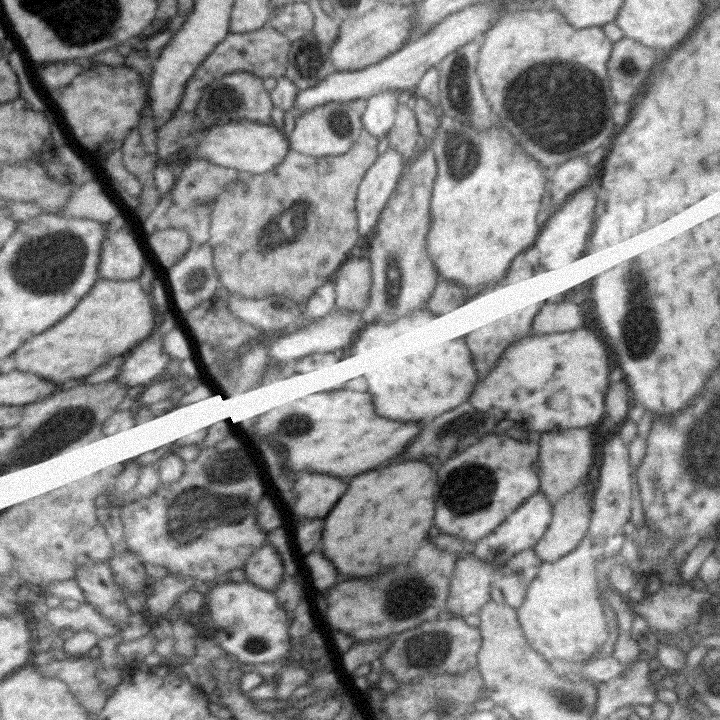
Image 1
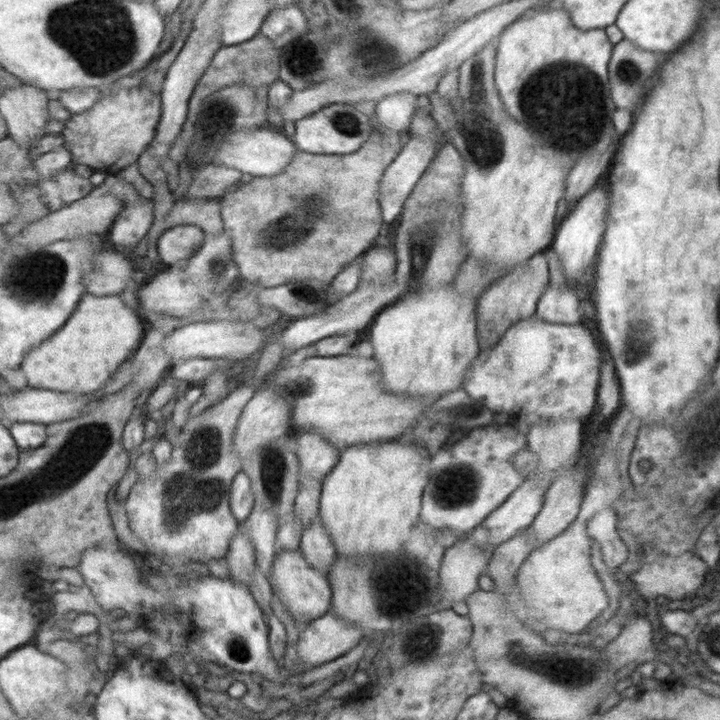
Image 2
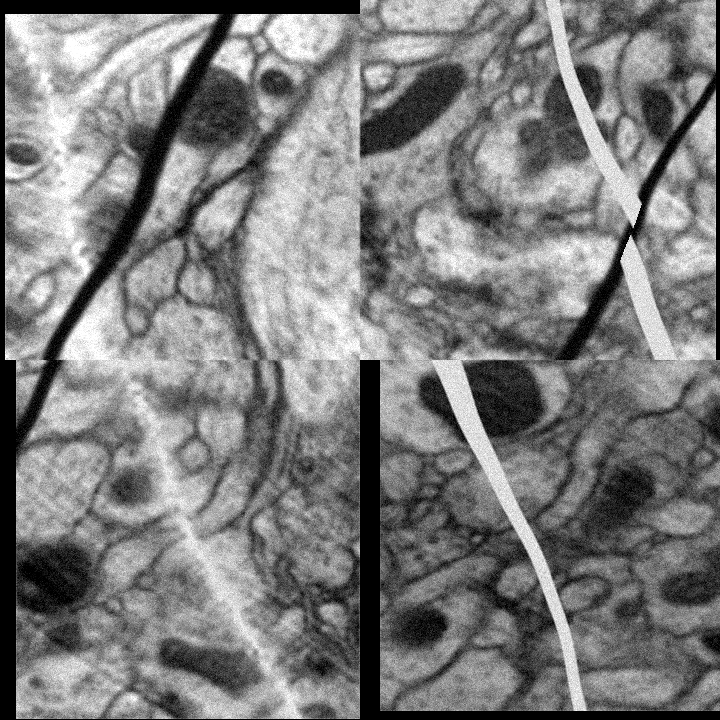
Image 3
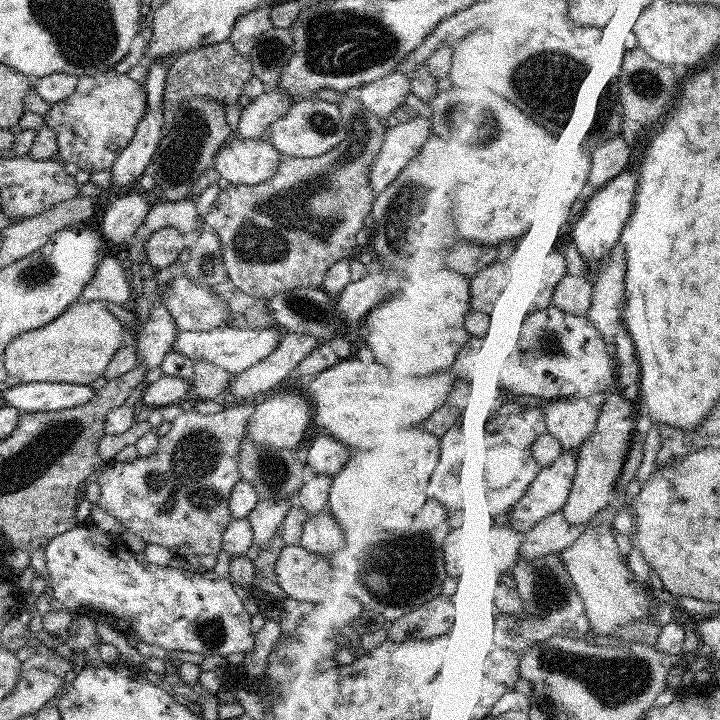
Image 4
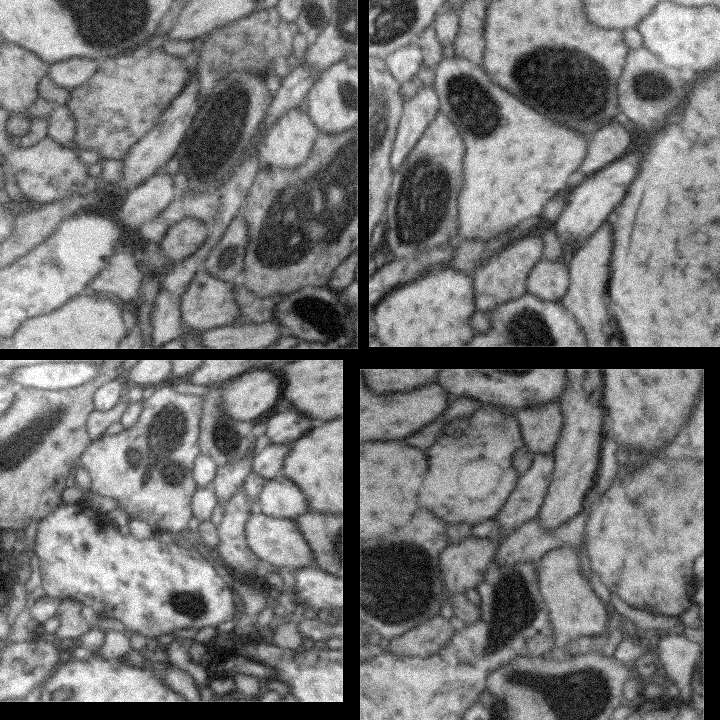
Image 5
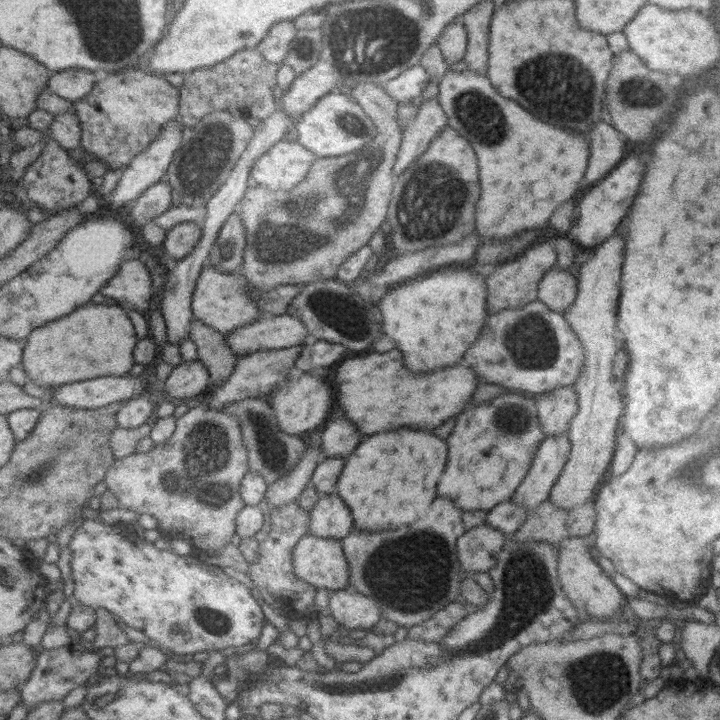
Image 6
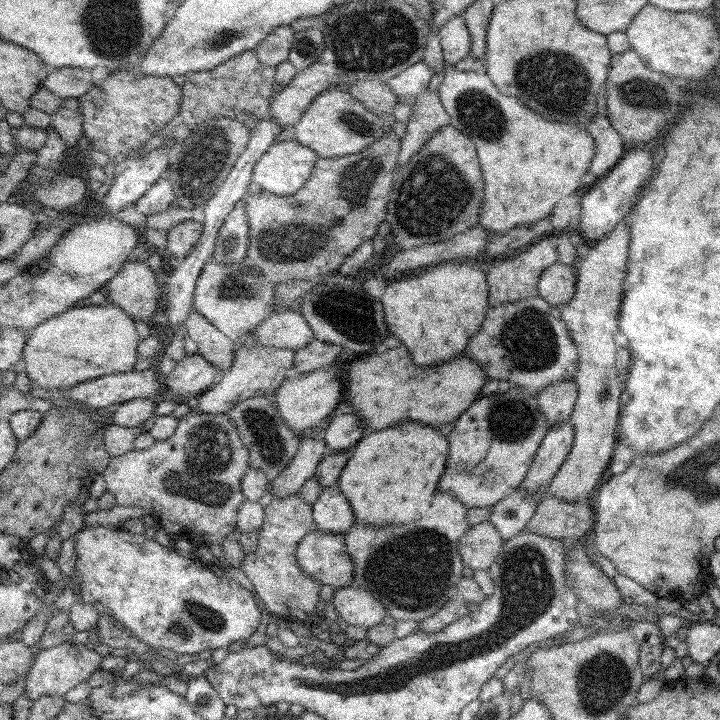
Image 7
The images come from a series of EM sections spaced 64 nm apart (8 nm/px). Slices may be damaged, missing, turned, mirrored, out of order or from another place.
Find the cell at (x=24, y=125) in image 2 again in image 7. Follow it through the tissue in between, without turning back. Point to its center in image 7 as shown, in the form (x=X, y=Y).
(x=18, y=74)

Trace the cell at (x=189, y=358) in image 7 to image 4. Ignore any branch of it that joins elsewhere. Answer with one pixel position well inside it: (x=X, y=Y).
(x=164, y=393)

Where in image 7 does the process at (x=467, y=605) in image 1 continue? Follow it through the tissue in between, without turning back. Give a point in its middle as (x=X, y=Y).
(x=481, y=546)

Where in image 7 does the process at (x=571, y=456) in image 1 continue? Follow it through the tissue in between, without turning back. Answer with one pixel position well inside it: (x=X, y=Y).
(x=558, y=401)

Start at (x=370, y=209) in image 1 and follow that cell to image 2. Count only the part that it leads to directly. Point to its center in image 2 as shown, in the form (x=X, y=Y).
(x=397, y=184)

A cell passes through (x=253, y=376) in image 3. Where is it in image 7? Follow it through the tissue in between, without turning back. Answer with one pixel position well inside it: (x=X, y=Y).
(x=526, y=343)

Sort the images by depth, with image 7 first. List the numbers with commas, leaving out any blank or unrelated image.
7, 6, 5, 4, 3, 2, 1

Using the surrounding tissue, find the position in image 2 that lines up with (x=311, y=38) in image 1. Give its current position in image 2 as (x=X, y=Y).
(x=305, y=43)

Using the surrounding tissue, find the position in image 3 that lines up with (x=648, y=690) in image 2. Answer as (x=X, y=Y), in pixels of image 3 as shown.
(x=299, y=677)

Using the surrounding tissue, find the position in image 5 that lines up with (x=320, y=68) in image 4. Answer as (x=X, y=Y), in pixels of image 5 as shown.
(x=350, y=35)

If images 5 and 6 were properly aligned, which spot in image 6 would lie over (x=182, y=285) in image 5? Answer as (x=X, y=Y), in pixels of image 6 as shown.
(x=186, y=285)

